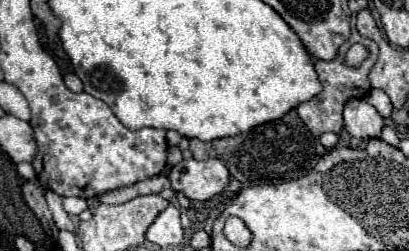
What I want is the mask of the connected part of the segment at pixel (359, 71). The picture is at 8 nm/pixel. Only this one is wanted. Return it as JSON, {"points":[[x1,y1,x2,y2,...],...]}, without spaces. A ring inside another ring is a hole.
{"points":[[351,28,351,30,352,37,350,35,348,41,342,45,342,49,338,51,334,61,316,61,316,65,314,65,324,89,314,99,310,99,308,103,298,105,298,109,296,109,300,119,306,123,306,127,312,131,314,137,320,137,326,131,340,133,342,127,344,127,344,121,342,121,342,107,344,107,344,103,348,99,352,99,352,97,366,97,368,91,370,91,368,74,377,61,378,46,374,41,361,37,356,28],[352,40,363,44,369,51,369,56,357,69,352,69,350,65,346,65,346,49,350,47]]}

